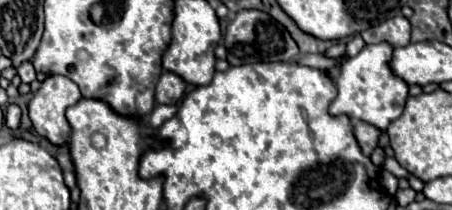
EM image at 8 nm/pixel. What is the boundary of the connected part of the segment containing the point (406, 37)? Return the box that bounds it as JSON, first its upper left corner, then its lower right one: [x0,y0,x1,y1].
[361,16,411,46]

